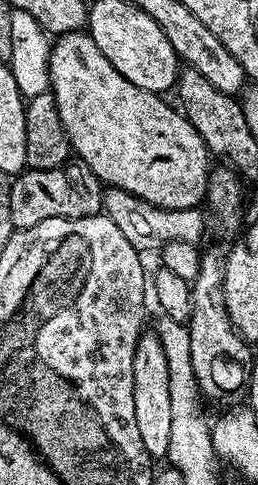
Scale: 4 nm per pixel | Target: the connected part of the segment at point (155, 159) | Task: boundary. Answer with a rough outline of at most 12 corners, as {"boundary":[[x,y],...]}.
{"boundary":[[51,43],[73,155],[157,208],[205,201],[192,122],[100,54]]}

